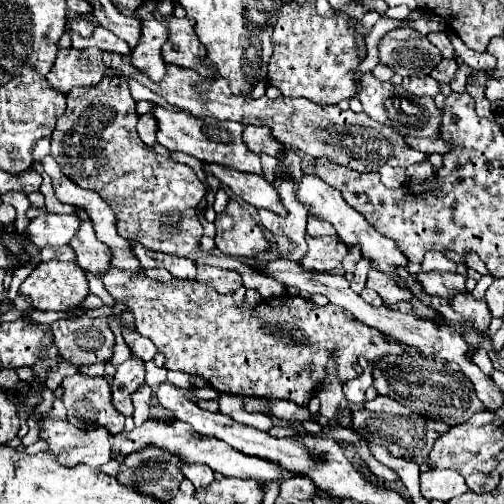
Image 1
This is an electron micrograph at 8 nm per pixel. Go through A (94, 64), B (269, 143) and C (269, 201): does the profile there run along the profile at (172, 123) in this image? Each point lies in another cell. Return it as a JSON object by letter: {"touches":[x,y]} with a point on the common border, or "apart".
{"A":"apart","B":{"touches":[245,143]},"C":{"touches":[232,168]}}

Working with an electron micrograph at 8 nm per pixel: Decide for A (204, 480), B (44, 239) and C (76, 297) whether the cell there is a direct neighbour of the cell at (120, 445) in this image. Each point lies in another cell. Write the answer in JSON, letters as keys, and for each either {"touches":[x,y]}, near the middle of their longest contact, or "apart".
{"A":{"touches":[201,463]},"B":"apart","C":"apart"}

